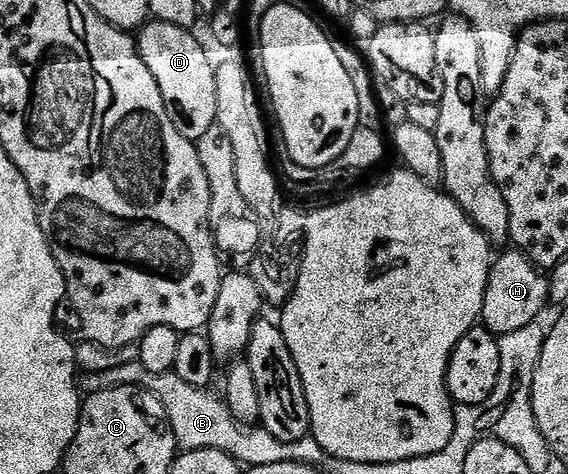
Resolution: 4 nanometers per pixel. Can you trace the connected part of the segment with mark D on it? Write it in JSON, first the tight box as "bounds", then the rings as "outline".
{"bounds":[138,20,218,134],"outline":[[[161,20],[145,24],[138,32],[140,57],[142,62],[146,62],[150,74],[154,74],[158,90],[162,90],[166,114],[170,114],[170,122],[174,122],[174,130],[178,130],[178,134],[206,134],[206,130],[218,122],[218,86],[214,60],[204,53],[203,46],[192,35],[189,29],[170,26]]]}

